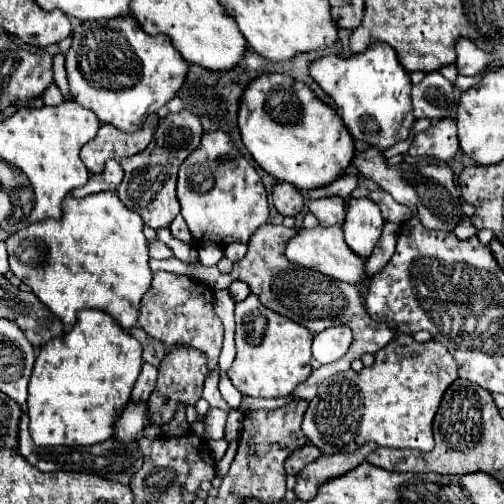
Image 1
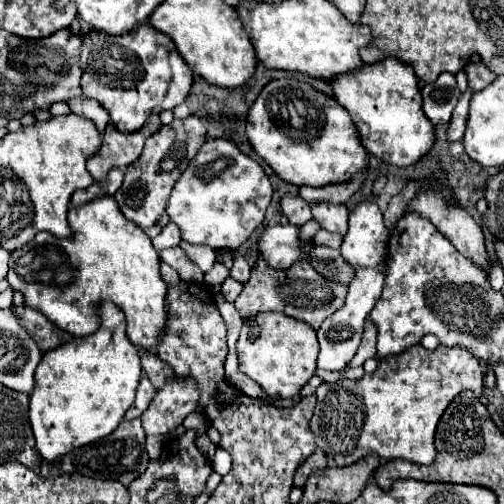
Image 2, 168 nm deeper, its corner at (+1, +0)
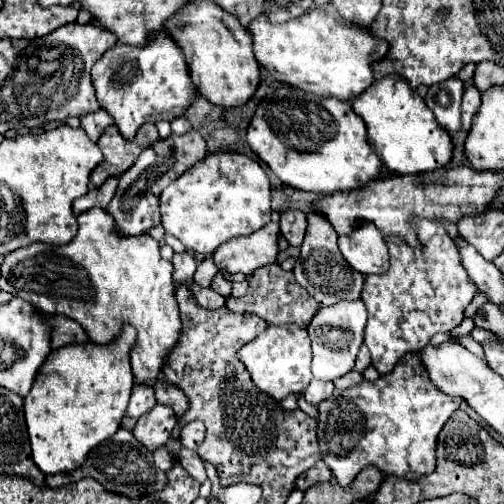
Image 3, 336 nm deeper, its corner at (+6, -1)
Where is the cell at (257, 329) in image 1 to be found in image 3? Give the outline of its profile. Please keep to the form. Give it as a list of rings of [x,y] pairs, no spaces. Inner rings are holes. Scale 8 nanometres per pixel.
[[[293,324],[287,326],[267,326],[255,340],[247,342],[239,358],[245,362],[255,386],[273,396],[275,400],[283,400],[289,394],[305,392],[313,374],[311,374],[311,344],[307,338],[307,330],[297,328]]]

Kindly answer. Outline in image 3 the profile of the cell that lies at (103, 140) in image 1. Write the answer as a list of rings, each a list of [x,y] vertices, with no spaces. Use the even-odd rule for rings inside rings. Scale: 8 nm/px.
[[[151,124],[151,136],[147,142],[141,140],[125,140],[117,126],[109,126],[103,136],[99,138],[99,148],[105,156],[105,160],[91,172],[91,184],[97,188],[101,186],[109,176],[121,176],[125,170],[129,170],[139,154],[143,152],[145,144],[153,144],[159,138],[157,128]]]

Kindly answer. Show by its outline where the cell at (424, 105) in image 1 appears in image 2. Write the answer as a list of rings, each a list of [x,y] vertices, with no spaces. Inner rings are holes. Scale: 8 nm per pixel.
[[[442,73],[434,83],[426,83],[422,87],[422,111],[434,123],[442,125],[450,121],[450,115],[460,99],[460,91],[456,87],[456,79],[450,73]]]

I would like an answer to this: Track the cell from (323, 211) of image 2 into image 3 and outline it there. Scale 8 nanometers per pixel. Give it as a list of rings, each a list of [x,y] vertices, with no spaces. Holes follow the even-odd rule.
[[[307,214],[307,234],[301,246],[299,262],[295,262],[295,280],[303,286],[309,288],[311,296],[317,300],[319,306],[331,306],[341,300],[359,300],[361,290],[363,290],[363,274],[353,270],[345,258],[341,256],[337,248],[337,232],[333,232],[333,226],[329,220],[325,220],[319,214]]]

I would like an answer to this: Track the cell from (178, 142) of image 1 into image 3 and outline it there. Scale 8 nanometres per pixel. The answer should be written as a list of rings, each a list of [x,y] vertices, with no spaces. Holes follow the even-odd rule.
[[[191,130],[183,136],[171,134],[167,140],[157,140],[153,146],[145,148],[145,152],[141,152],[141,156],[137,158],[137,164],[133,164],[133,168],[129,168],[129,172],[123,172],[119,176],[117,192],[107,206],[107,212],[115,220],[117,232],[121,232],[121,236],[137,236],[137,234],[143,234],[145,230],[161,224],[161,214],[159,214],[161,190],[167,184],[171,184],[173,180],[177,180],[183,172],[187,172],[195,162],[203,160],[205,156],[207,156],[205,140],[195,130]]]

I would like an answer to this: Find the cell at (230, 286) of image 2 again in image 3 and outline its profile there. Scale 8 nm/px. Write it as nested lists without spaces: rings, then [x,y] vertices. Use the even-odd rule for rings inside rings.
[[[217,272],[217,276],[213,278],[213,284],[211,284],[211,288],[215,290],[215,292],[219,292],[221,296],[229,296],[229,292],[231,292],[231,282],[227,280],[227,278],[223,278],[219,272]]]

